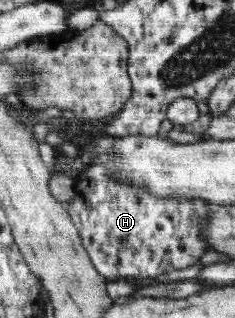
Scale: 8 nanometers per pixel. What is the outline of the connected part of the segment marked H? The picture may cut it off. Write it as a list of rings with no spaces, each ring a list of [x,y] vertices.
[[[88,167],[84,168],[81,172],[77,173],[77,179],[74,182],[74,195],[76,198],[70,200],[64,204],[65,209],[70,214],[71,220],[79,231],[81,242],[87,249],[89,259],[94,264],[94,267],[98,270],[98,273],[105,279],[106,282],[118,281],[120,279],[125,280],[126,277],[156,277],[157,275],[164,275],[164,273],[170,273],[170,271],[180,271],[180,269],[186,269],[186,267],[193,266],[199,263],[200,258],[206,251],[208,251],[208,244],[204,243],[204,239],[201,239],[200,232],[202,223],[205,222],[205,218],[208,217],[208,213],[212,213],[213,210],[218,208],[217,205],[211,204],[204,200],[174,200],[174,199],[157,199],[152,195],[152,192],[148,191],[146,187],[136,187],[136,184],[118,184],[116,180],[108,179],[108,176],[104,173],[102,167]]]

